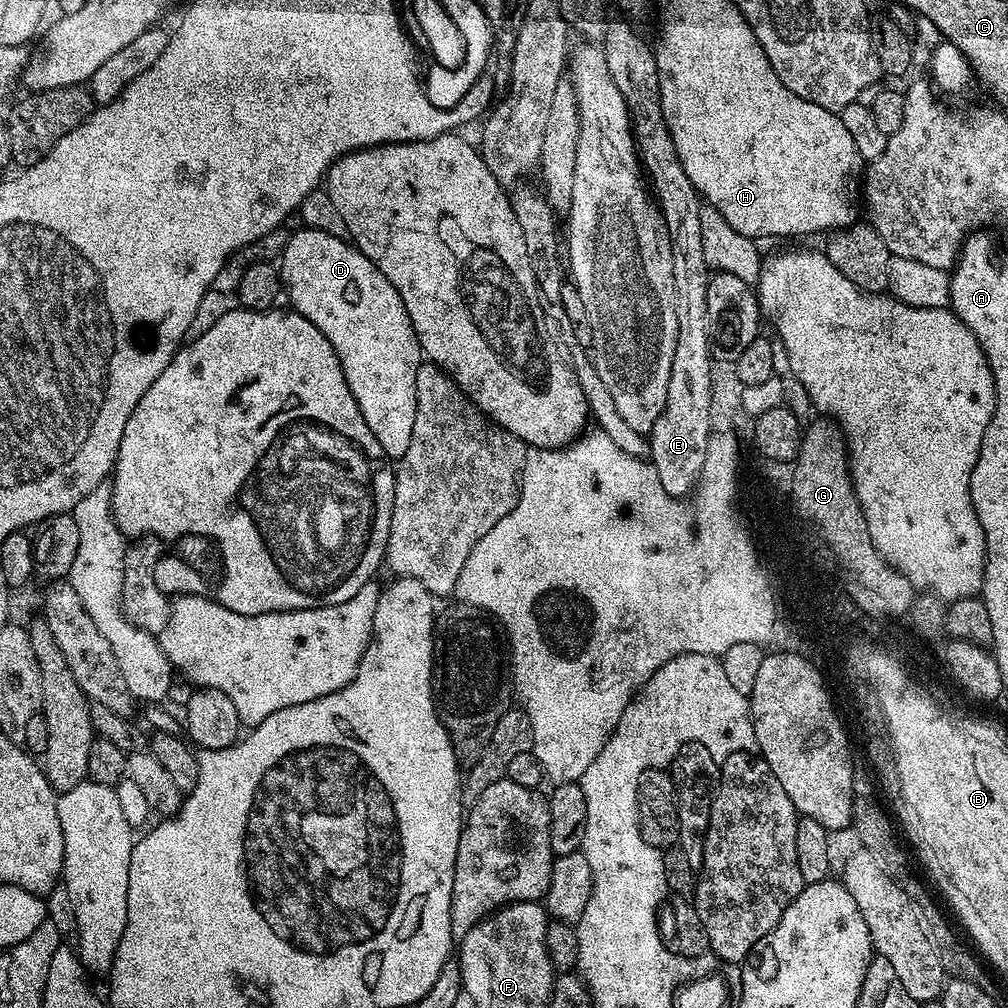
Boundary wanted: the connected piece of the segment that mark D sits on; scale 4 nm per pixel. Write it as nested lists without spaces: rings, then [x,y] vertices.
[[[297,227],[286,242],[285,250],[278,259],[283,291],[286,293],[291,307],[302,318],[306,318],[334,346],[334,354],[338,354],[338,362],[344,371],[346,382],[350,386],[350,394],[358,402],[358,410],[362,410],[362,418],[366,418],[366,426],[378,438],[378,446],[382,446],[384,455],[389,461],[399,462],[410,446],[410,438],[414,434],[415,379],[422,363],[420,343],[414,334],[414,326],[410,322],[410,314],[406,314],[406,306],[402,306],[402,298],[394,286],[356,249],[355,244],[347,239],[339,240],[322,230]]]

